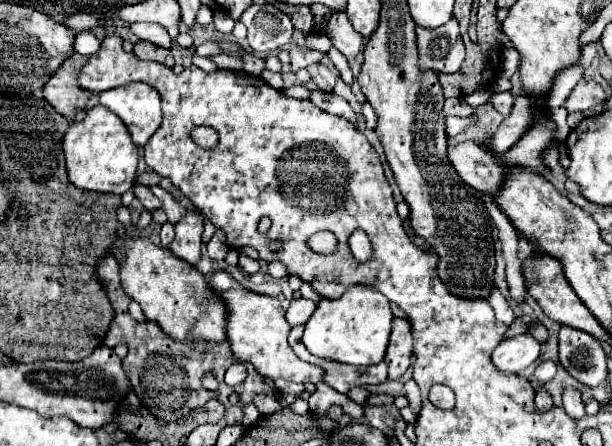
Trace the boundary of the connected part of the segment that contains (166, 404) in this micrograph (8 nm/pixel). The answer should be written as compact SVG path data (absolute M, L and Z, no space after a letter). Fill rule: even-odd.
M105 255L97 261L99 265L97 269L97 277L99 281L105 285L107 297L115 309L115 321L111 323L111 329L105 337L105 345L115 347L119 343L125 343L129 347L127 357L123 359L123 369L133 385L133 391L137 393L137 397L141 399L141 403L151 409L151 413L155 413L155 417L159 417L161 421L177 421L181 417L185 417L189 411L205 405L211 399L217 399L225 405L225 425L233 425L233 423L241 423L243 419L243 405L251 403L255 393L269 393L279 397L279 389L275 387L275 383L271 379L261 377L255 369L251 369L251 363L247 363L247 377L243 381L243 385L237 389L239 393L239 403L231 405L227 401L227 397L231 395L231 389L223 383L223 375L225 371L237 363L237 359L231 355L231 349L225 343L203 343L203 341L175 341L171 337L167 337L163 333L163 329L157 323L145 321L145 323L137 323L135 319L131 319L127 307L131 297L127 297L127 293L123 293L121 285L119 285L119 267L113 255ZM209 369L215 371L217 379L219 379L219 389L217 391L207 391L201 387L199 379L203 373L207 373Z

